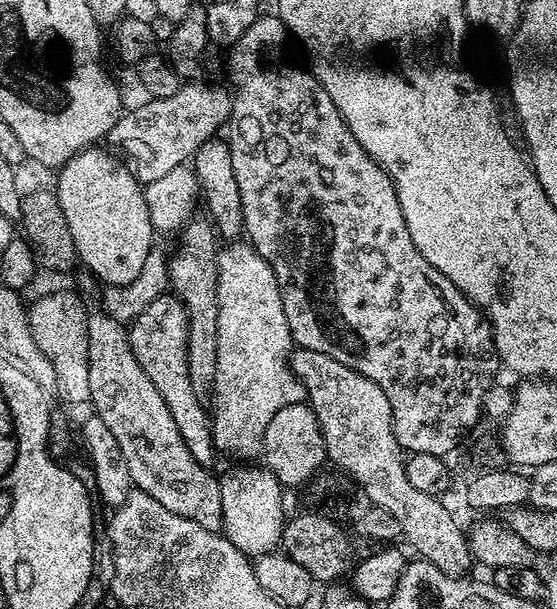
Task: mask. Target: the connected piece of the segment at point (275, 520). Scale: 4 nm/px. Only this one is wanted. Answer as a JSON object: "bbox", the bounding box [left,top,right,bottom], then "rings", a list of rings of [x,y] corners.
{"bbox":[220,465,284,559],"rings":[[[237,465],[221,475],[220,509],[222,534],[231,541],[240,552],[250,559],[256,559],[269,551],[276,550],[281,542],[284,530],[282,484],[272,471],[257,465]]]}

